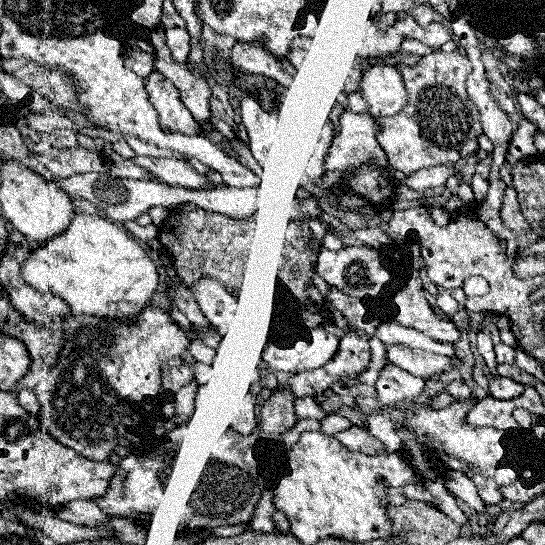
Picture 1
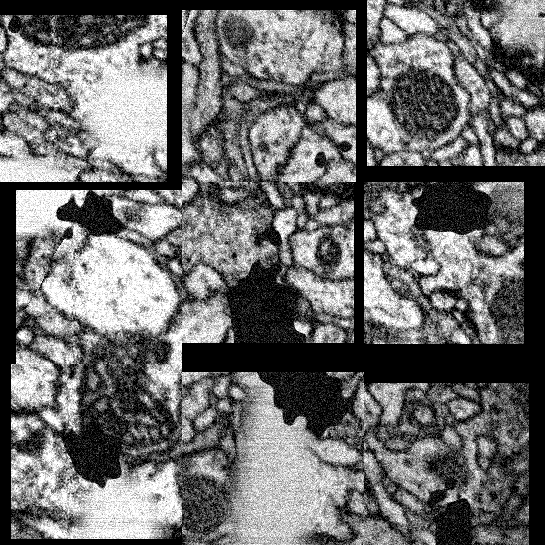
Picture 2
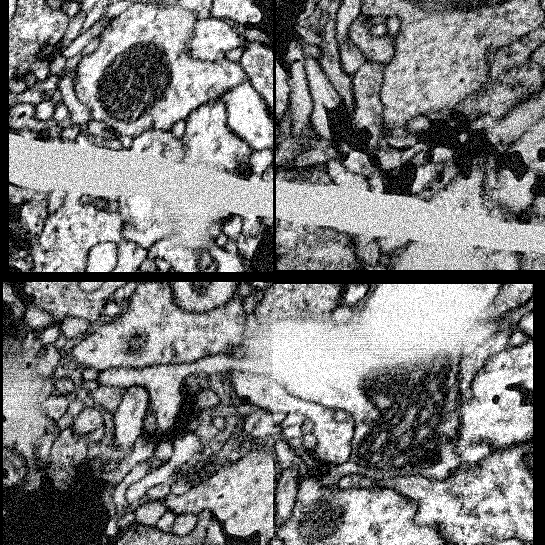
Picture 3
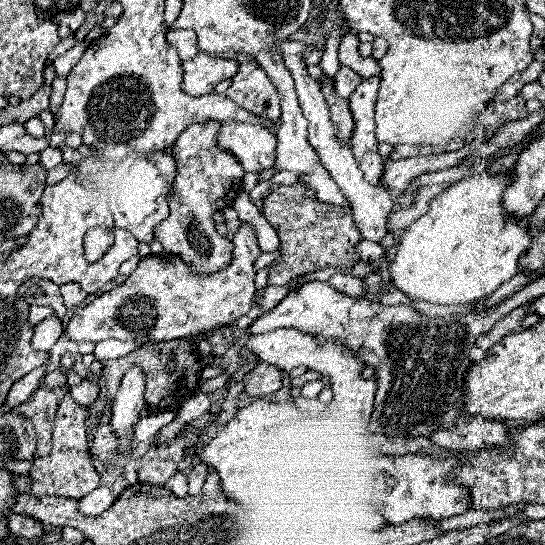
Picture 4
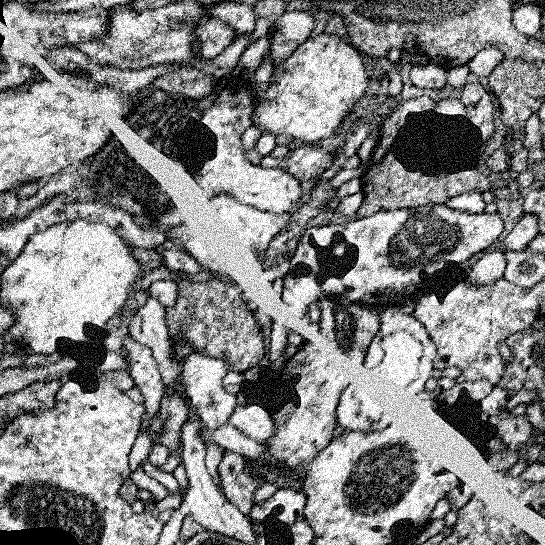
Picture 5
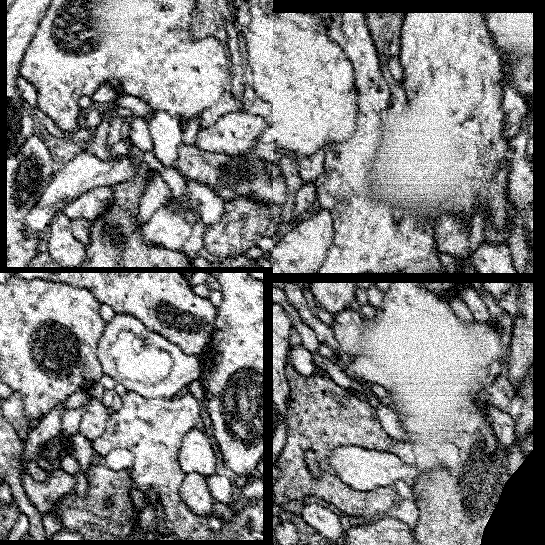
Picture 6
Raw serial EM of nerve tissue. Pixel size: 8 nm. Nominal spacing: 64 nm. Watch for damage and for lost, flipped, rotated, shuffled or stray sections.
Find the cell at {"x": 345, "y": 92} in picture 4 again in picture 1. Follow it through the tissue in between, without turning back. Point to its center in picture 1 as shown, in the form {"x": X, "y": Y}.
{"x": 177, "y": 39}

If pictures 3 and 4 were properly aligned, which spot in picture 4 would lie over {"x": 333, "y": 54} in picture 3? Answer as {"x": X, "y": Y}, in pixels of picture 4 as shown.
{"x": 326, "y": 72}

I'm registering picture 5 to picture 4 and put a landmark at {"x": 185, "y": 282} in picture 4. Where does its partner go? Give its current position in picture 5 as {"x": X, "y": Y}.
{"x": 364, "y": 272}

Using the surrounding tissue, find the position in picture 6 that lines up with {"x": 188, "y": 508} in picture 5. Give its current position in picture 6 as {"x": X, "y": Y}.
{"x": 81, "y": 154}

